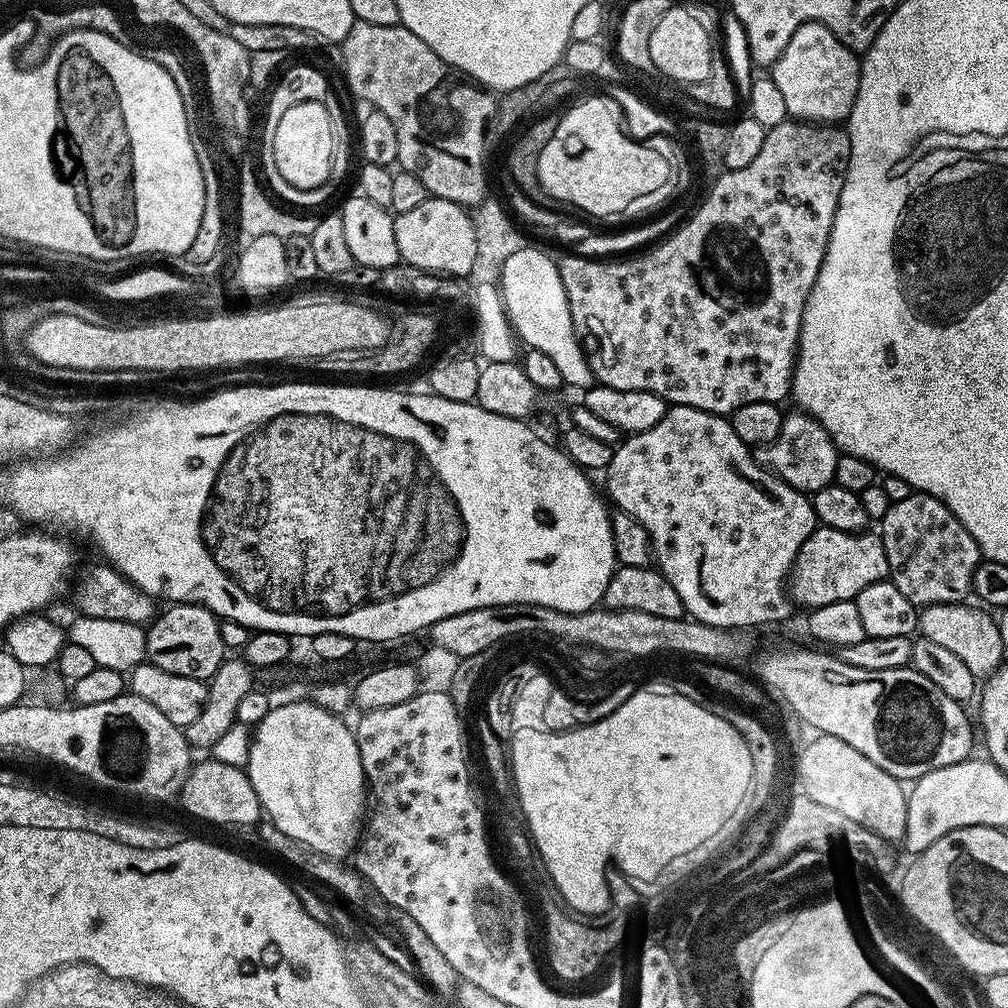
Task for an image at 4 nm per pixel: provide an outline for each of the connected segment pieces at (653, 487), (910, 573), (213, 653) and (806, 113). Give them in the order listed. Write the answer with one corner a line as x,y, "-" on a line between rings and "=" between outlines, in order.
671,405
662,418
662,422
650,426
650,430
631,433
615,445
612,460
606,469
607,476
609,496
607,499
615,507
626,510
626,514
642,522
648,535
648,542
652,545
655,567
666,578
666,582
674,586
678,598
682,598
685,613
691,619
702,622
706,626
756,630
759,624
776,624
791,614
794,604
786,585
790,579
792,564
796,561
798,550
802,550
802,542
806,542
806,538
810,538
810,534
818,526
816,511
813,510
811,499
805,493
794,490
794,486
790,486
782,477
766,471
757,462
753,449
744,444
742,438
738,438
738,434
734,434
731,419
690,406
=
912,491
910,498
902,498
902,502
892,502
886,514
878,521
878,535
886,550
888,574
894,586
902,590
902,595
910,598
917,609
931,604
959,604
969,599
972,592
972,576
976,567
982,563
982,553
978,542
958,522
958,518
938,498
925,492
=
174,604
165,609
165,612
163,609
146,628
147,663
170,674
182,674
182,678
211,681
226,659
220,620
209,608
203,608
200,604
=
813,22
794,30
794,38
790,38
790,42
786,42
786,50
782,50
778,62
772,65
770,75
774,86
778,86
778,90
782,90
782,99
786,101
789,117
814,124
836,126
847,121
848,116
852,113
860,85
861,67
862,64
857,53
851,52
825,24

